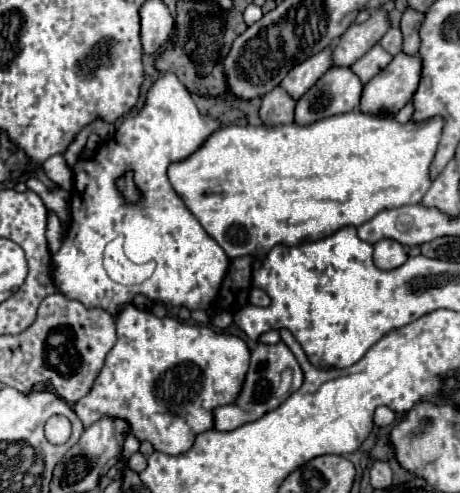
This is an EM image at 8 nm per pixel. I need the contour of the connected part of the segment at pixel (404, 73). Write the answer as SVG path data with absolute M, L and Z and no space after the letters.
M398 54L362 90L360 112L392 112L404 108L420 82L422 62L418 56Z

